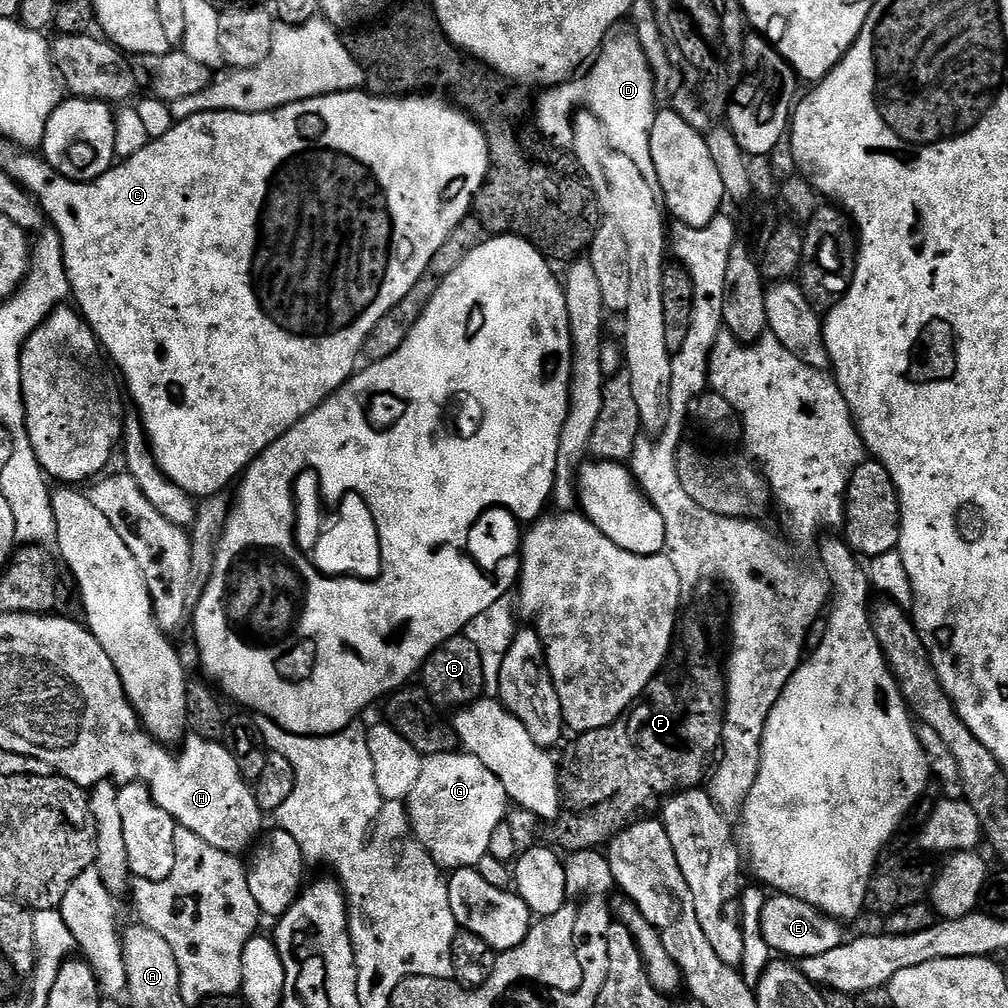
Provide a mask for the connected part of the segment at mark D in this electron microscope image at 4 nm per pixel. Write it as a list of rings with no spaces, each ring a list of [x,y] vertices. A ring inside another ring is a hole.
[[[613,30],[608,33],[608,37],[600,45],[600,50],[591,61],[587,71],[577,75],[566,84],[557,84],[556,87],[543,89],[539,93],[541,95],[540,101],[537,104],[535,101],[534,104],[536,128],[554,147],[568,150],[572,147],[572,118],[574,113],[579,108],[593,112],[598,118],[598,122],[602,122],[606,138],[612,143],[614,150],[626,154],[626,158],[630,158],[630,162],[634,162],[634,166],[638,166],[638,170],[642,172],[645,178],[655,181],[656,172],[654,159],[651,158],[650,140],[651,127],[654,126],[658,111],[656,80],[652,77],[652,64],[648,61],[649,53],[640,45],[640,40],[636,37],[635,31],[620,31]]]

